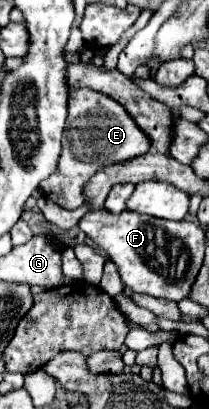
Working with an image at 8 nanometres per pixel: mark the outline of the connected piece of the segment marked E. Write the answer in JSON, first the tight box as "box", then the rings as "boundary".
{"box":[42,91,150,209],"boundary":[[[70,91],[68,119],[62,135],[62,155],[56,173],[42,181],[42,191],[48,199],[64,209],[78,209],[84,203],[86,183],[106,165],[124,163],[150,151],[150,137],[136,125],[132,115],[108,95],[96,91]]]}

